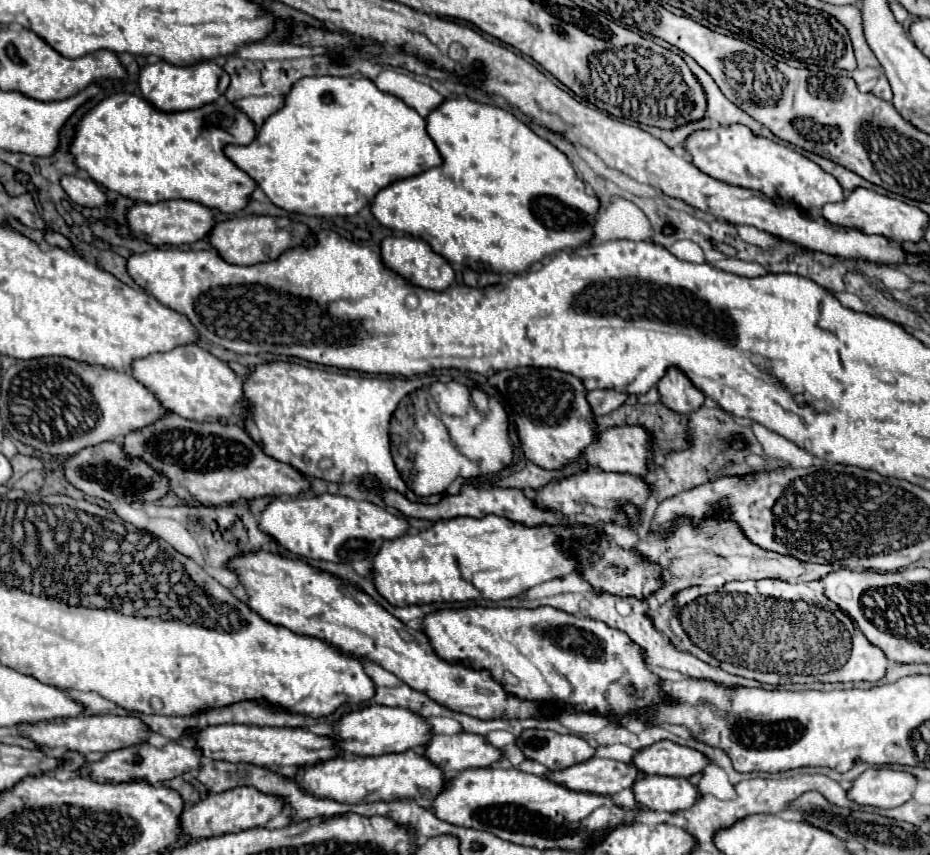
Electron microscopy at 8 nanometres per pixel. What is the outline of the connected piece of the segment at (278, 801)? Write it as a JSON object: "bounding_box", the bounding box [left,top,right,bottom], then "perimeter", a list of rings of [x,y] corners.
{"bounding_box":[181,786,285,838],"perimeter":[[[241,786],[235,790],[221,792],[221,794],[209,794],[199,804],[185,808],[181,816],[181,828],[183,828],[183,834],[189,834],[191,838],[221,836],[229,832],[241,832],[247,828],[255,828],[255,826],[265,826],[271,818],[281,814],[283,808],[285,808],[285,802],[281,796],[263,794],[255,790],[253,786]]]}

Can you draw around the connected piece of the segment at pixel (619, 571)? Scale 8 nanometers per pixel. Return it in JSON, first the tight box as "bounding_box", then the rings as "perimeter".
{"bounding_box":[579,534,659,598],"perimeter":[[[605,534],[605,538],[593,546],[587,546],[579,552],[579,560],[583,562],[583,576],[591,582],[591,586],[599,592],[609,592],[609,594],[617,594],[617,596],[635,596],[635,598],[643,598],[649,596],[653,590],[659,588],[659,568],[655,564],[649,564],[645,558],[637,556],[631,550],[621,550],[613,538],[609,534]]]}

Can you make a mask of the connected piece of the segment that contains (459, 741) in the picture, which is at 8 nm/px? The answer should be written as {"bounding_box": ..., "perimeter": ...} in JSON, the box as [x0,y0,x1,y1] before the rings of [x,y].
{"bounding_box":[425,732,503,776],"perimeter":[[[469,732],[455,736],[435,734],[425,754],[433,764],[443,768],[447,776],[455,776],[469,768],[489,768],[503,758],[503,752],[489,744],[485,736]]]}

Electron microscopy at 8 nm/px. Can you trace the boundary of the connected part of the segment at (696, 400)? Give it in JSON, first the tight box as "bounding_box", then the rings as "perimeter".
{"bounding_box":[657,366,705,414],"perimeter":[[[677,366],[667,368],[667,374],[659,380],[657,388],[661,402],[679,414],[691,414],[699,410],[705,400],[705,394],[695,388],[695,384]]]}

